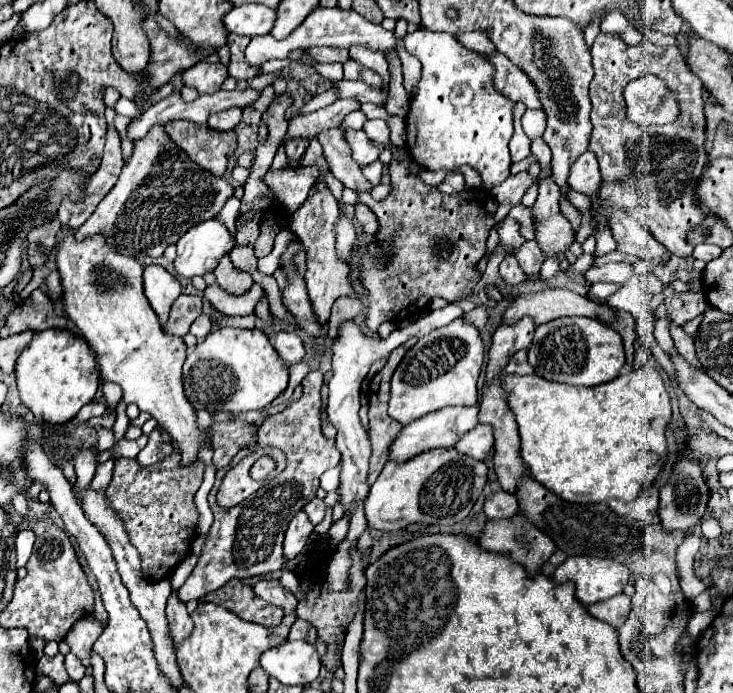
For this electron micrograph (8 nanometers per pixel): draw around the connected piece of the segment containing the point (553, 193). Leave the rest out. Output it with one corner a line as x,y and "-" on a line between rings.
547,176
539,182
539,196
533,204
533,218
539,220
539,228
535,228
535,240
547,258
557,252
565,252
573,242
571,224
559,212
559,196
561,192
553,176

